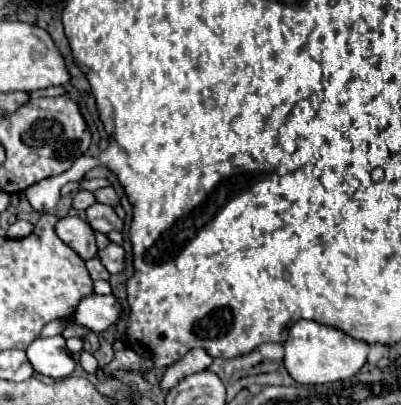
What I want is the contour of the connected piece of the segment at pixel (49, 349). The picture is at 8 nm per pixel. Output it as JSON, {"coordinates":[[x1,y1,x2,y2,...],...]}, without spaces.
{"coordinates":[[61,334,51,338,37,338,27,348,27,358,35,372,51,378,67,378,75,370,75,360,67,350,65,338]]}

